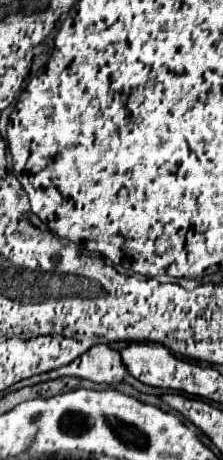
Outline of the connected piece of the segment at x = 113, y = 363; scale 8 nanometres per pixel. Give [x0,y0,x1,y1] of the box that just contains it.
[19,344,125,388]

